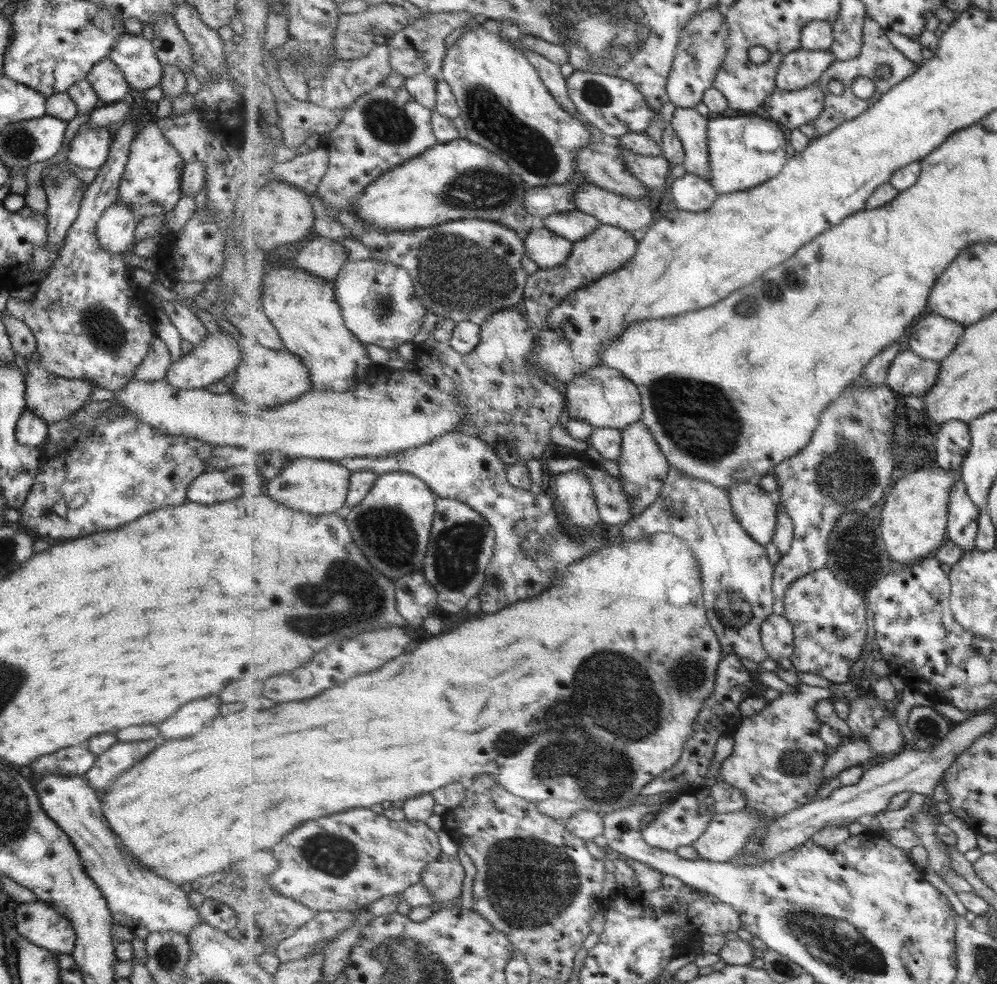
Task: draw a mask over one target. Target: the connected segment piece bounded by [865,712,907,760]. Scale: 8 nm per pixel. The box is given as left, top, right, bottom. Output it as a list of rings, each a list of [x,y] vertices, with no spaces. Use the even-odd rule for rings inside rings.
[[[887,713],[881,720],[876,721],[873,733],[865,738],[876,752],[876,758],[884,760],[894,756],[907,746],[906,739],[901,732],[901,726],[897,718]]]

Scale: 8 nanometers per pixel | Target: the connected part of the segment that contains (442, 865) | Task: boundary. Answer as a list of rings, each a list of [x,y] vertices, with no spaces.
[[[443,856],[428,866],[421,883],[432,892],[434,902],[454,905],[464,892],[465,877],[465,867],[458,856]]]

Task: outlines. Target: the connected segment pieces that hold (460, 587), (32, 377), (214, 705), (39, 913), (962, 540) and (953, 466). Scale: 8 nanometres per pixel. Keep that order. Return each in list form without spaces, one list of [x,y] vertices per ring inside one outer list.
[[[436,495],[436,505],[430,547],[423,571],[427,581],[437,590],[439,609],[457,614],[463,612],[471,598],[480,596],[497,538],[495,529],[487,523],[487,519],[473,511],[468,504],[456,498]]]
[[[36,352],[25,358],[25,362],[29,373],[24,378],[24,406],[27,411],[32,412],[41,420],[46,423],[65,420],[90,402],[88,400],[92,385],[87,381],[67,380],[62,376],[49,374],[38,364],[38,354]]]
[[[215,696],[187,702],[173,716],[169,716],[167,720],[163,720],[157,726],[159,738],[161,736],[165,739],[193,736],[193,734],[201,732],[213,720],[213,716],[217,715],[219,708],[221,708],[221,712],[225,710],[225,707],[219,704],[219,700]]]
[[[36,899],[19,903],[15,909],[15,929],[25,941],[51,953],[69,955],[74,948],[75,932],[70,922],[50,905]]]
[[[962,479],[953,485],[951,493],[947,540],[952,540],[955,544],[962,546],[965,552],[971,551],[976,546],[981,513],[967,493]]]
[[[950,420],[940,426],[935,436],[939,467],[943,470],[961,470],[969,450],[972,449],[970,423]]]

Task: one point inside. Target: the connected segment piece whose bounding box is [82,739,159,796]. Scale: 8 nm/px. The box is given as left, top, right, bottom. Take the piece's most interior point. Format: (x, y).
(109, 764)

